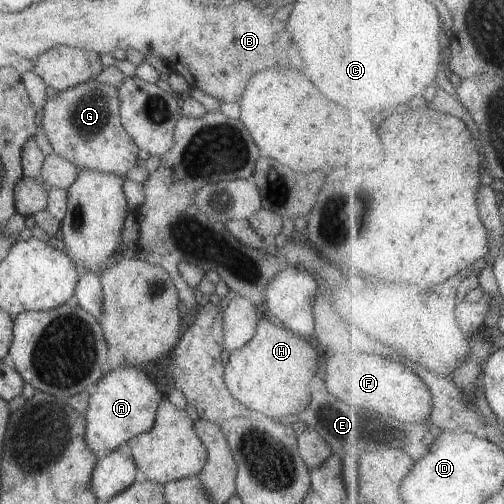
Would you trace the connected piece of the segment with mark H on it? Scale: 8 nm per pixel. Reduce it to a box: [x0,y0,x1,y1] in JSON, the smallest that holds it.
[224,317,321,419]

